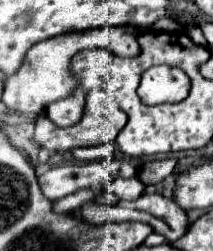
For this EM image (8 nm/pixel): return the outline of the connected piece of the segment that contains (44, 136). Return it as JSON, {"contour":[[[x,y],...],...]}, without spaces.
{"contour":[[[90,90],[86,96],[86,108],[84,108],[84,116],[78,124],[74,124],[72,128],[58,128],[54,126],[46,114],[40,114],[36,120],[36,135],[34,139],[39,146],[48,150],[72,150],[72,148],[80,148],[80,146],[94,146],[94,144],[114,144],[118,132],[124,128],[124,124],[128,122],[126,112],[118,106],[116,98],[112,94],[108,94],[106,90]]]}

